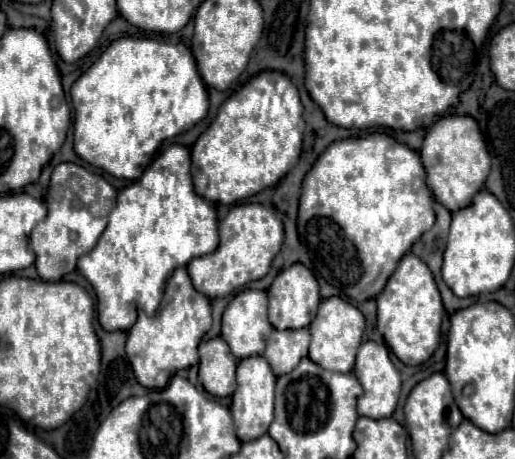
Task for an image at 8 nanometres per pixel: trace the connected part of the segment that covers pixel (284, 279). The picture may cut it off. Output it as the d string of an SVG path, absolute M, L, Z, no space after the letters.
M294 263L288 269L280 271L274 283L268 289L268 319L270 323L284 331L284 329L302 329L308 327L316 315L318 303L320 303L320 293L318 293L318 283L310 269L306 269L302 263Z

